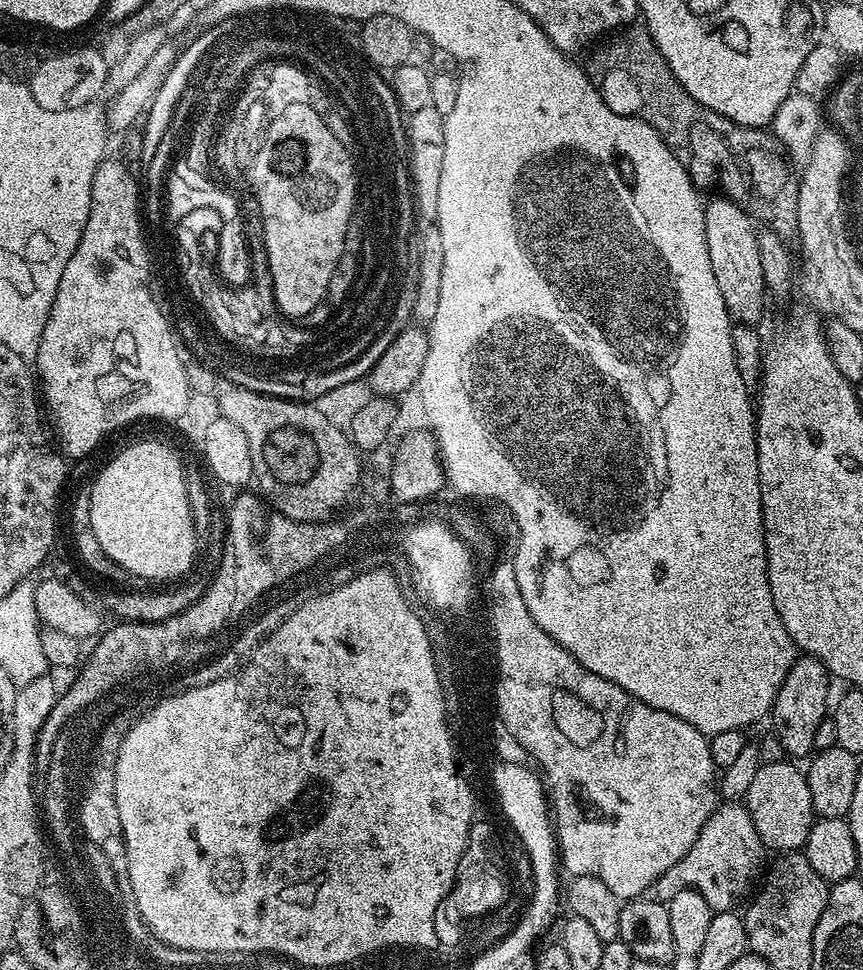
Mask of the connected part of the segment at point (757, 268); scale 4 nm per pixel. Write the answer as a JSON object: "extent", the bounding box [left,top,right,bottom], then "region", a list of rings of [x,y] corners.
{"extent":[704,195,766,325],"region":[[[717,195],[717,200],[708,200],[704,206],[704,229],[706,230],[706,250],[710,254],[710,270],[714,270],[714,279],[718,282],[718,290],[722,294],[722,302],[726,302],[726,310],[736,324],[759,325],[760,315],[764,312],[766,289],[762,278],[762,258],[758,258],[757,225],[747,212],[743,212],[737,204],[727,196]]]}

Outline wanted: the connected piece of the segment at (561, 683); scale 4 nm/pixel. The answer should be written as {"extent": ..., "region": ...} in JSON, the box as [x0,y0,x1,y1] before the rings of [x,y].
{"extent":[486,563,718,898],"region":[[[497,563],[491,572],[488,584],[488,596],[486,592],[486,609],[490,612],[495,629],[498,630],[498,643],[500,643],[500,708],[504,708],[504,720],[508,723],[508,728],[512,728],[514,738],[520,739],[522,746],[530,749],[530,754],[534,754],[540,763],[539,771],[546,781],[546,792],[550,797],[550,808],[554,813],[554,831],[558,841],[558,856],[562,861],[562,868],[572,876],[593,875],[600,878],[620,897],[623,892],[632,892],[637,898],[643,897],[644,892],[653,887],[674,862],[678,862],[688,853],[690,846],[698,838],[702,826],[710,818],[710,814],[718,807],[718,769],[714,758],[710,754],[708,745],[709,737],[703,736],[690,722],[670,714],[666,710],[658,710],[638,698],[634,698],[622,686],[586,670],[576,659],[569,654],[560,643],[534,618],[530,618],[530,610],[526,610],[526,602],[522,598],[522,590],[518,590],[516,581],[515,563]]]}

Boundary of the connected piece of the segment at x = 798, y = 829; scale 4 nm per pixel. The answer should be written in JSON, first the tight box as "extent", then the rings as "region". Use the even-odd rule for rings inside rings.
{"extent":[746,759,814,854],"region":[[[787,759],[779,760],[777,764],[761,763],[758,774],[754,774],[754,782],[750,782],[750,790],[746,797],[746,807],[754,822],[754,830],[758,830],[758,838],[764,843],[765,849],[777,848],[775,851],[780,854],[803,849],[814,823],[807,775],[801,769],[799,772],[792,764],[795,763]]]}

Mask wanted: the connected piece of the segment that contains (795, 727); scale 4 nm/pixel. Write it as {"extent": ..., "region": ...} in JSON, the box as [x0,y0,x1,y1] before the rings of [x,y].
{"extent":[770,654,830,758],"region":[[[807,654],[797,655],[796,660],[790,666],[790,670],[786,674],[786,678],[774,698],[770,713],[771,720],[773,719],[772,724],[770,724],[771,731],[776,733],[778,742],[782,742],[785,757],[796,758],[792,756],[804,756],[803,758],[808,758],[813,755],[816,748],[814,734],[818,734],[818,726],[821,720],[825,719],[830,712],[830,700],[828,704],[828,680],[830,681],[828,667],[817,656],[809,656]]]}

